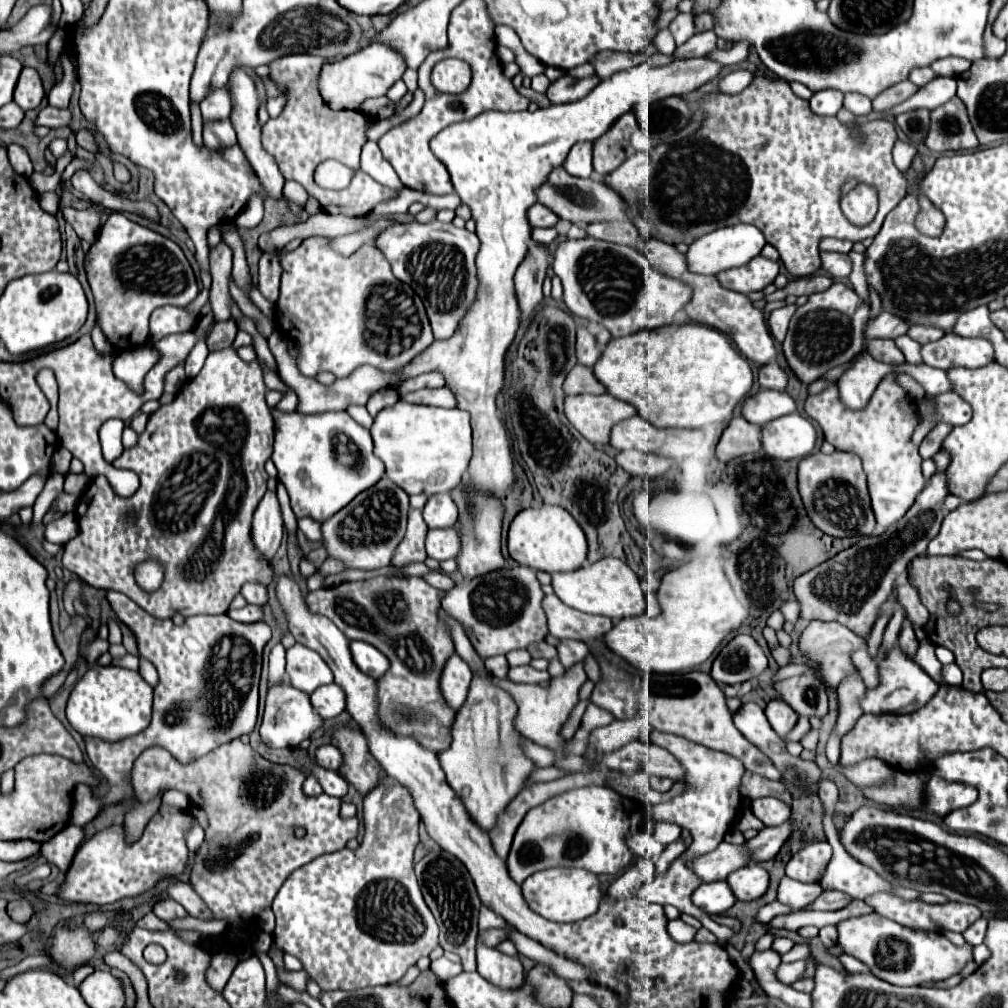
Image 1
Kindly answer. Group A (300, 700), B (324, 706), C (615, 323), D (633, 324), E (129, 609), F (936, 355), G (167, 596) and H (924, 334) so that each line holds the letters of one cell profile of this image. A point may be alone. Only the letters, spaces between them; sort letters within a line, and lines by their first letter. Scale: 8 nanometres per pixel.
A
B
C D
E
F
G
H

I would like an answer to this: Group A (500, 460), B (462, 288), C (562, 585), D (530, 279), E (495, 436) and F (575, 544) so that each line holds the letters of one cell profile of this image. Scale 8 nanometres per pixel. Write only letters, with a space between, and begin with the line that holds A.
A E
B
C
D
F

